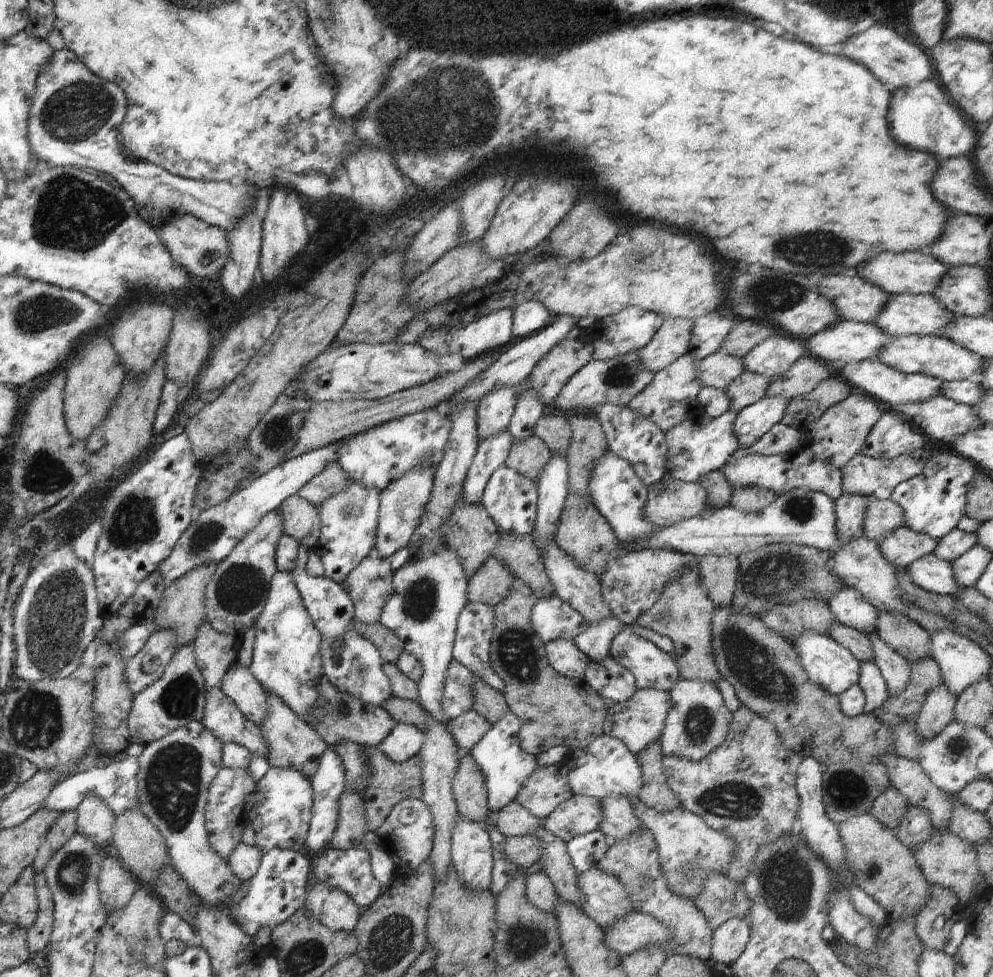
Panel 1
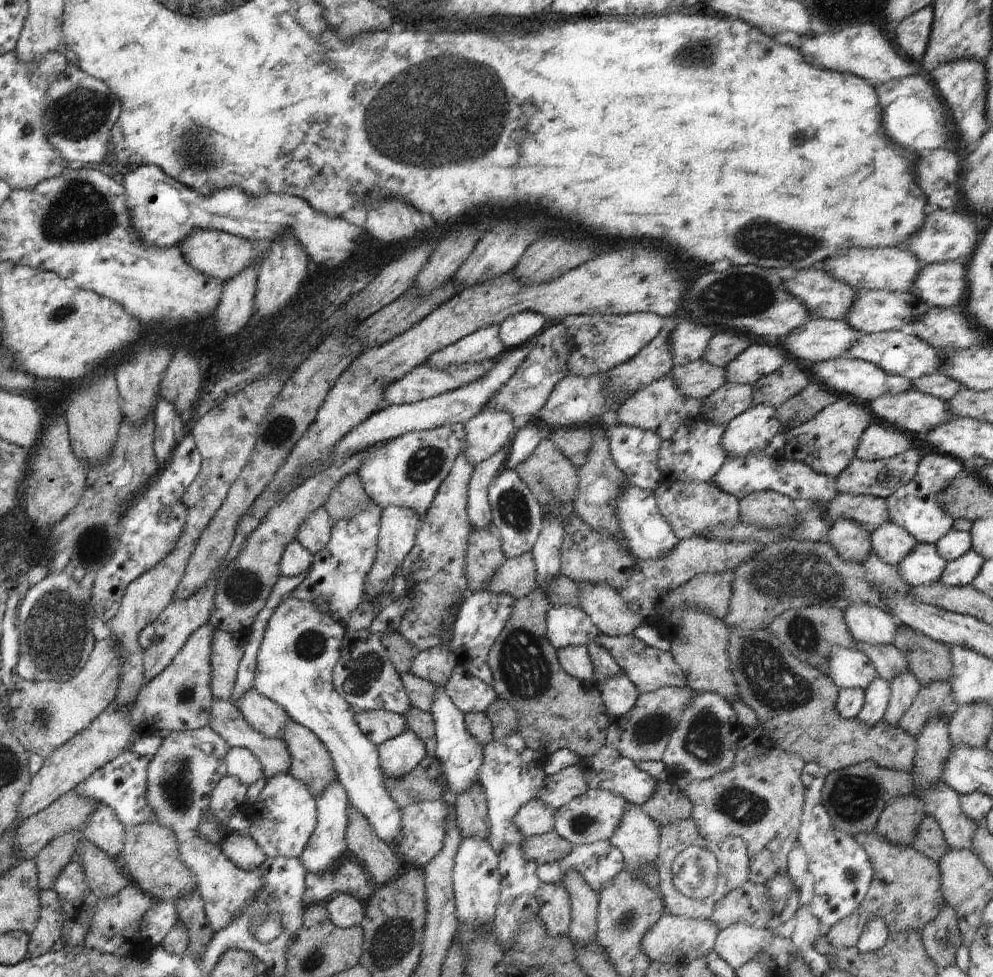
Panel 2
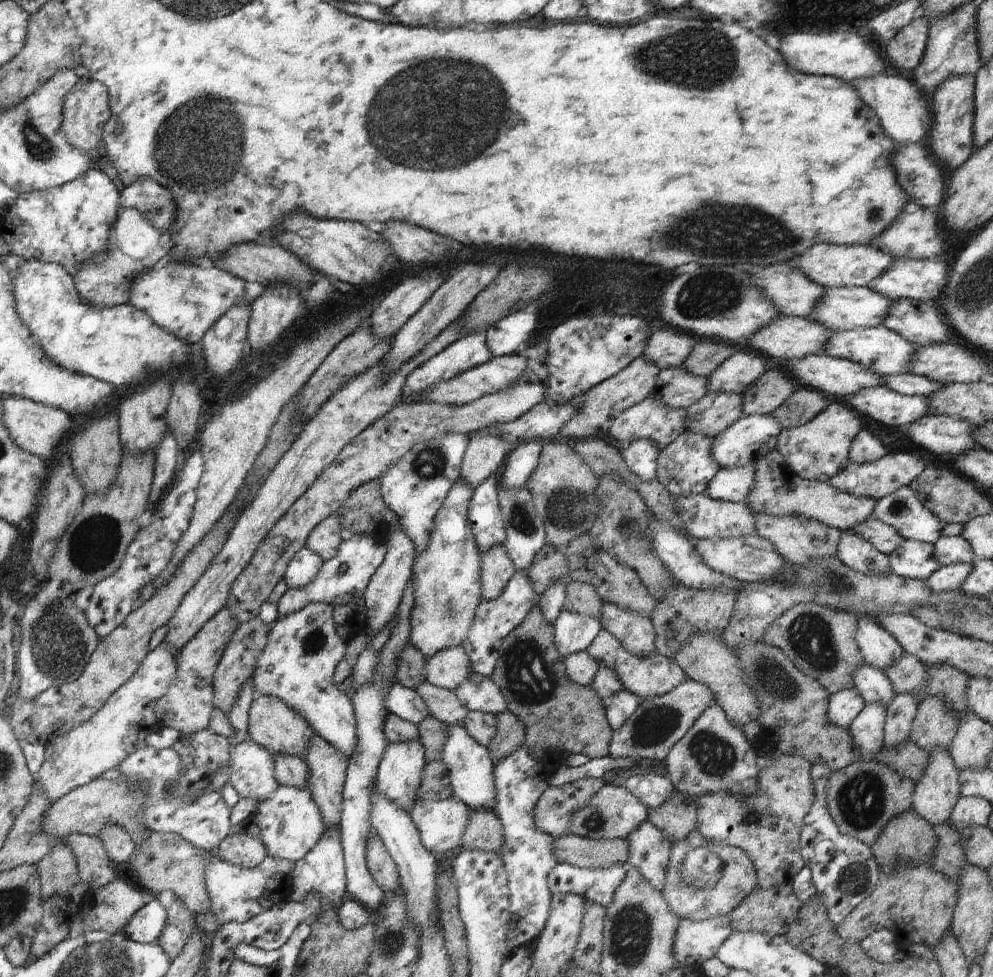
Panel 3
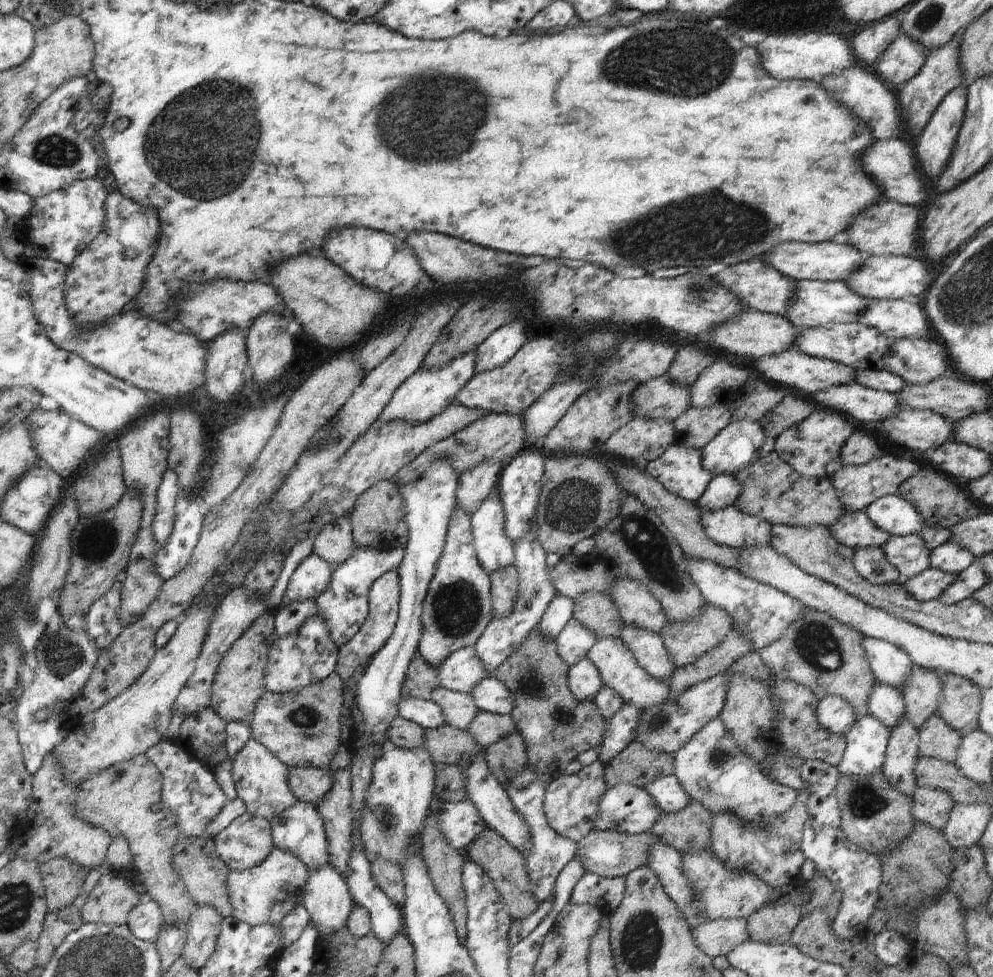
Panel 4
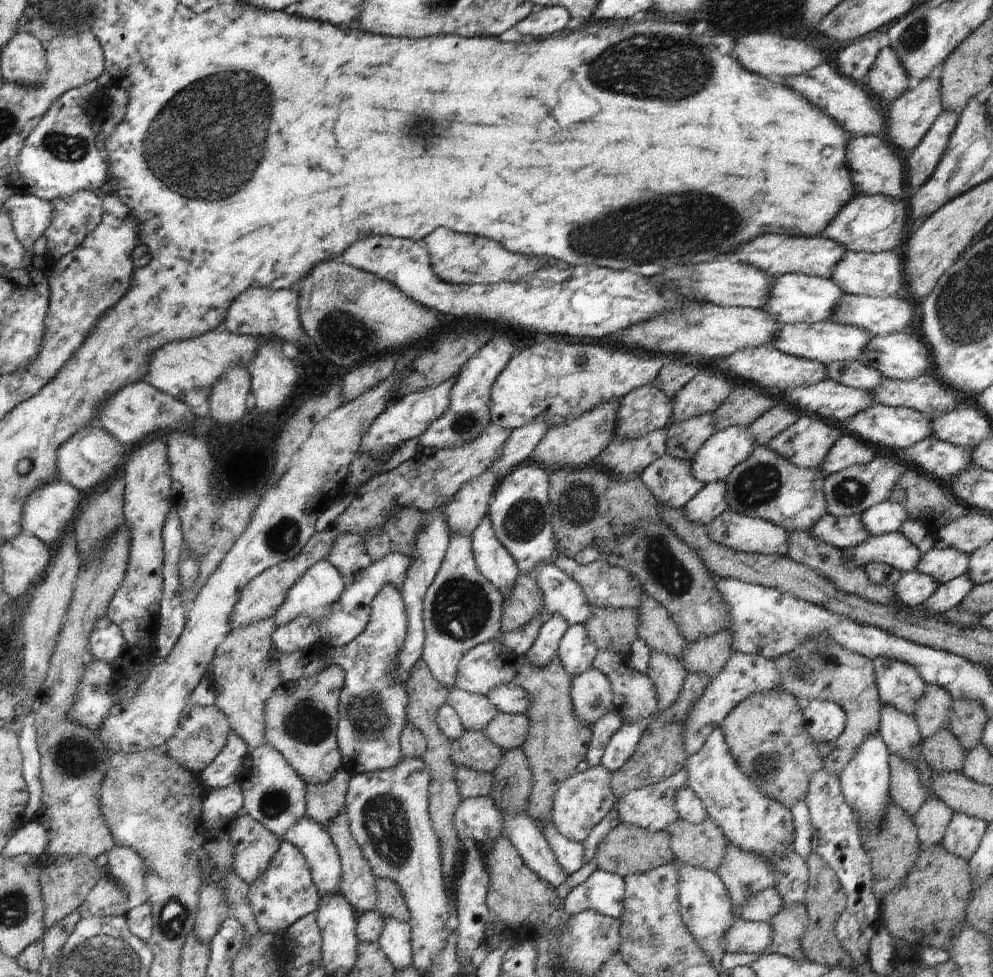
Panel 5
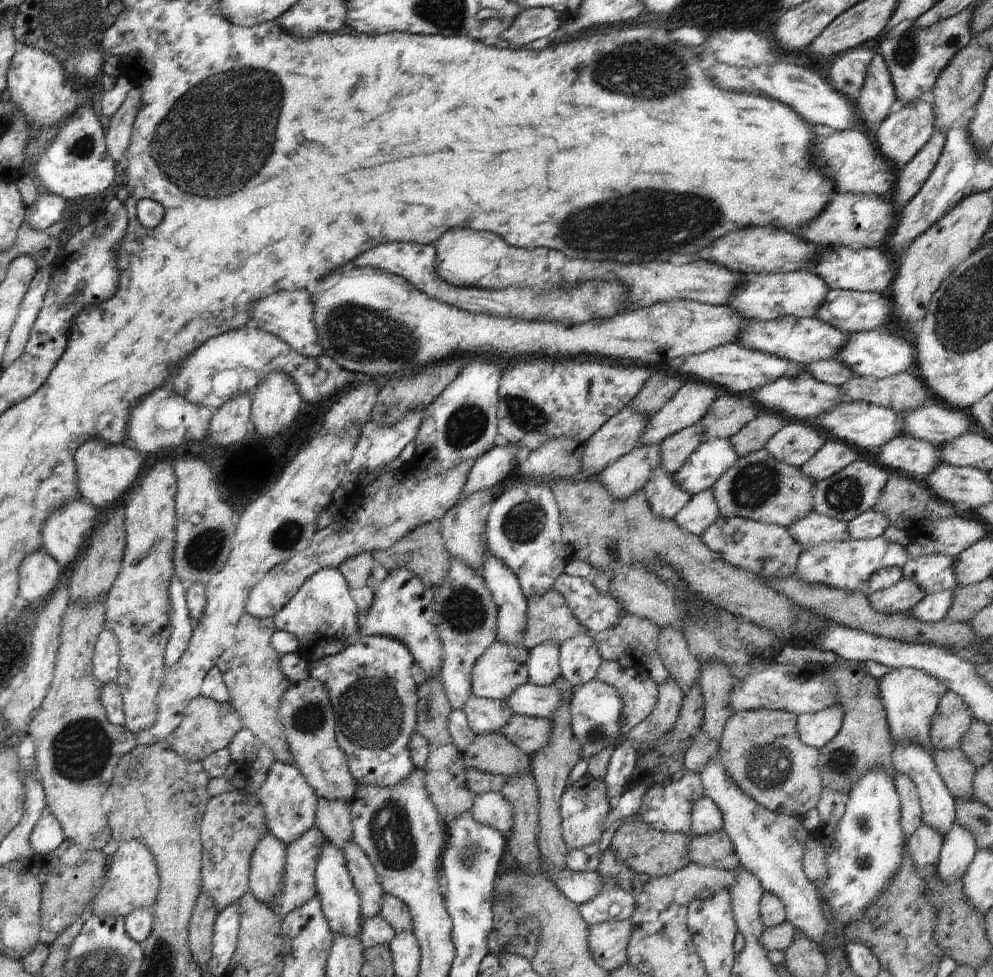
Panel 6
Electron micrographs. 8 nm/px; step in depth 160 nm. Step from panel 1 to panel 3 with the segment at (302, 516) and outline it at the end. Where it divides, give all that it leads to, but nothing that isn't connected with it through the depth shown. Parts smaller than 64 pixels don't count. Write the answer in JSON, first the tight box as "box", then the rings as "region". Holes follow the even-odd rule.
{"box":[305,515,345,561],"region":[[[330,515],[314,527],[305,547],[320,555],[323,561],[327,561],[335,557],[345,536],[339,516]]]}

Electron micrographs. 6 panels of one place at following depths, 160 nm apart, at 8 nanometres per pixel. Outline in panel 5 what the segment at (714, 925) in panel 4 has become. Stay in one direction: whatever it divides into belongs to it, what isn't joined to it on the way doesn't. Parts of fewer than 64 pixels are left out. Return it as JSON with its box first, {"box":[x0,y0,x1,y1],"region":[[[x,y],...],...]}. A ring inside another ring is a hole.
{"box":[724,919,772,954],"region":[[[734,919],[724,936],[724,952],[750,954],[768,951],[772,928],[768,923]]]}

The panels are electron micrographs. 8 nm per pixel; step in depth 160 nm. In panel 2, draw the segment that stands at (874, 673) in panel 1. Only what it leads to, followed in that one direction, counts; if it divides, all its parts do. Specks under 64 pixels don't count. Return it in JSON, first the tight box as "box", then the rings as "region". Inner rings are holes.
{"box":[856,676,890,726],"region":[[[877,676],[865,690],[865,703],[856,719],[864,725],[874,726],[885,715],[890,697],[889,682]]]}

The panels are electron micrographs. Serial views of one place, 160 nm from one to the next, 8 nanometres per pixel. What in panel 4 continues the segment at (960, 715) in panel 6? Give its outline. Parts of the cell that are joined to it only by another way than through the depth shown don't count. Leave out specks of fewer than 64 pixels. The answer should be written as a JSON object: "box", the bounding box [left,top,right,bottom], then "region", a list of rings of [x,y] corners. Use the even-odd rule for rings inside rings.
{"box":[900,665,943,730],"region":[[[914,665],[906,687],[903,687],[900,691],[905,702],[905,716],[907,720],[920,730],[922,725],[924,725],[934,713],[938,712],[940,708],[943,684],[939,676],[932,670]]]}

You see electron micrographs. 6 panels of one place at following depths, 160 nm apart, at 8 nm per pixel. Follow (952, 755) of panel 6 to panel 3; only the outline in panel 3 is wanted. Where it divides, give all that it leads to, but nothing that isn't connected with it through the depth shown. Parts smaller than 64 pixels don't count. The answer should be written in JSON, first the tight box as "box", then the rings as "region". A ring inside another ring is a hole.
{"box":[909,696,958,753],"region":[[[928,696],[918,704],[909,740],[929,753],[946,751],[957,733],[958,720],[944,700]]]}

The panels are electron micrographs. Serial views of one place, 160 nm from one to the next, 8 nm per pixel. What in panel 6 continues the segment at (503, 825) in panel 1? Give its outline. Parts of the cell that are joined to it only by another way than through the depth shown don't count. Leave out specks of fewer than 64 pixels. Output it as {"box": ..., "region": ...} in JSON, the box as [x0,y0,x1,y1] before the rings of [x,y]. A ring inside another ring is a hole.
{"box":[560,773,611,849],"region":[[[586,773],[567,791],[564,790],[560,810],[563,839],[570,848],[577,849],[592,843],[598,843],[606,828],[607,816],[611,811],[603,778],[597,779]]]}

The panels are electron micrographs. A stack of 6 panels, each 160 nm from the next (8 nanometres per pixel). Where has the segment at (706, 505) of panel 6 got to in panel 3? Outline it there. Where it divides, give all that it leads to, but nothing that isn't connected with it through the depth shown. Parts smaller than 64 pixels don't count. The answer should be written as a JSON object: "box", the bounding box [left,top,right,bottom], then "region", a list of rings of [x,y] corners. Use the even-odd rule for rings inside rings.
{"box":[705,464,754,502],"region":[[[754,464],[734,468],[721,467],[710,481],[705,495],[714,500],[746,502],[751,486],[754,484],[754,477]]]}

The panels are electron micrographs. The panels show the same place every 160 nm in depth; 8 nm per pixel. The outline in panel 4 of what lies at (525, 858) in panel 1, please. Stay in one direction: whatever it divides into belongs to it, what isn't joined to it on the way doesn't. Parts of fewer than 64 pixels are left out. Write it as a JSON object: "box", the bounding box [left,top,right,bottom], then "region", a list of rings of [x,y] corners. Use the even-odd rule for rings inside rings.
{"box":[576,830,660,877],"region":[[[592,830],[577,842],[576,855],[588,873],[601,877],[625,877],[629,872],[648,864],[651,845],[657,840],[660,839],[652,832],[631,835],[615,830]]]}

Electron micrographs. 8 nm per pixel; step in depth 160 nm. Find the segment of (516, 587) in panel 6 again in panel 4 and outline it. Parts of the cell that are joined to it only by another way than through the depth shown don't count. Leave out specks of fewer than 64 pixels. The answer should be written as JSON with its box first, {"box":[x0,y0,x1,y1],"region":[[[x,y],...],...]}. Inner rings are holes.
{"box":[471,498,515,576],"region":[[[486,498],[471,514],[477,559],[489,576],[515,564],[512,542],[504,532],[504,509],[500,500]]]}

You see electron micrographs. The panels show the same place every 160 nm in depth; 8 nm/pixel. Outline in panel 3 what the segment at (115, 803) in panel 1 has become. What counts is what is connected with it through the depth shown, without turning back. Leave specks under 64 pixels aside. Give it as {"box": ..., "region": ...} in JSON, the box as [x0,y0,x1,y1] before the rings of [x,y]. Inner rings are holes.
{"box":[113,746,235,852],"region":[[[146,746],[128,755],[126,760],[123,760],[116,768],[113,776],[116,774],[128,777],[133,781],[148,781],[149,790],[145,802],[141,805],[141,821],[142,824],[150,830],[150,832],[159,833],[174,833],[179,834],[184,840],[190,842],[199,849],[204,849],[209,852],[215,852],[217,846],[222,842],[226,835],[235,829],[230,820],[231,810],[223,801],[220,791],[209,790],[204,791],[199,797],[189,801],[186,797],[177,797],[177,784],[181,779],[183,768],[179,759],[179,754],[172,748],[157,749],[156,747]]]}

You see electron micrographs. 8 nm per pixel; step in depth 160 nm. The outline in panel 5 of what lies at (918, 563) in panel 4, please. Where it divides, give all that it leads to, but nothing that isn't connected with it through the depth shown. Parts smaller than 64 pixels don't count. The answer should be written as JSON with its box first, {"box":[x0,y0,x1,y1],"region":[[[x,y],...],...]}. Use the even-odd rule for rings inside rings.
{"box":[842,531,922,572],"region":[[[899,531],[872,536],[856,548],[842,550],[844,558],[854,560],[856,566],[866,566],[868,562],[880,562],[896,568],[899,572],[916,570],[922,552],[912,545]]]}

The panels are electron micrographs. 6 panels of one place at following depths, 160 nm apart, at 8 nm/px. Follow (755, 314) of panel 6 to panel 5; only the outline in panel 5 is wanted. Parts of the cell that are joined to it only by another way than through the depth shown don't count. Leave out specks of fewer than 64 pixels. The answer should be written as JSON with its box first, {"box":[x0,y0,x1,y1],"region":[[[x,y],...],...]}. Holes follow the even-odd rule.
{"box":[763,273,842,325],"region":[[[788,273],[774,279],[763,310],[774,316],[781,325],[830,321],[830,314],[834,312],[834,306],[838,306],[842,295],[840,286],[834,284],[830,278]]]}

